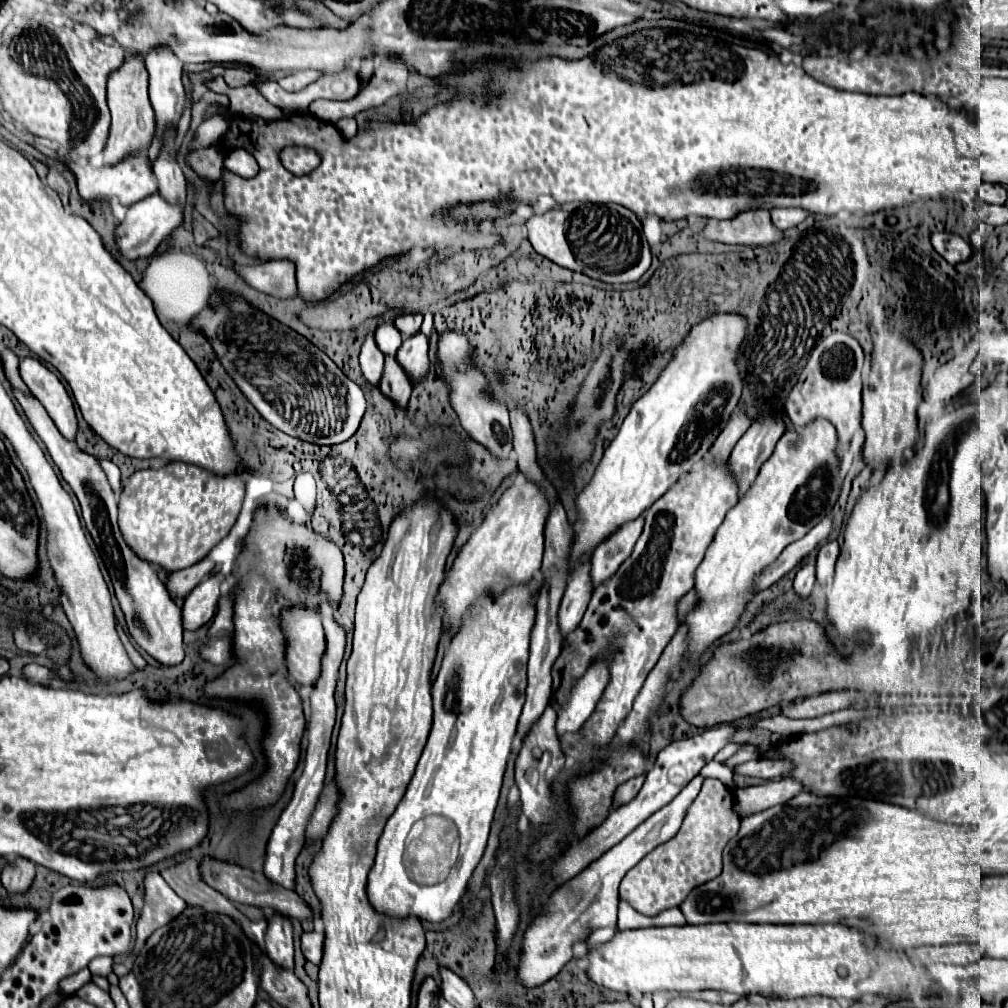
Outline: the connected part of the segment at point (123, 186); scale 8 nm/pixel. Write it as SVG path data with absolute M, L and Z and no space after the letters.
M145 153L127 155L125 159L121 159L119 163L111 165L111 167L93 167L89 163L81 165L77 161L71 161L69 167L77 177L79 195L85 201L103 199L103 197L107 197L107 199L117 197L121 201L121 205L129 207L129 205L133 205L133 203L137 203L137 201L141 201L157 191L157 179L155 179L155 173L151 171L151 163L149 163L149 157Z

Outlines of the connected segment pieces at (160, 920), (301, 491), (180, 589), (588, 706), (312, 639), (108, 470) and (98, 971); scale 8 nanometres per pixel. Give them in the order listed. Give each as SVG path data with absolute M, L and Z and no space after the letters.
M149 873L145 877L145 905L137 921L133 953L145 945L155 929L171 923L171 919L177 919L185 909L187 903L163 881L163 877L159 873Z
M303 473L301 479L295 481L295 497L305 507L307 515L309 515L309 521L311 521L311 517L315 513L315 493L317 493L317 489L315 489L313 475L311 473Z
M203 559L199 563L195 563L193 567L187 567L187 569L181 569L181 571L175 571L171 573L171 579L169 579L169 589L175 593L175 595L187 595L191 593L205 575L209 575L209 571L213 569L213 561L209 559Z
M597 661L591 665L591 671L587 671L571 689L571 697L567 705L563 705L559 717L557 717L557 735L563 733L575 733L581 729L581 725L589 719L593 713L603 689L607 687L609 673L603 661Z
M285 605L281 607L279 613L281 619L281 633L283 633L283 657L287 663L287 673L291 681L297 681L303 687L313 687L313 683L319 677L321 671L321 655L325 651L325 637L323 637L323 627L321 627L321 619L313 609L307 609L305 605Z
M99 461L99 465L103 467L103 471L105 471L105 475L107 475L107 481L109 481L111 489L113 489L113 493L117 493L117 495L119 495L119 493L121 493L121 489L123 489L119 467L117 467L115 463L111 463L111 461Z
M97 957L89 963L89 971L93 975L101 975L107 977L109 973L113 973L113 959L111 957Z

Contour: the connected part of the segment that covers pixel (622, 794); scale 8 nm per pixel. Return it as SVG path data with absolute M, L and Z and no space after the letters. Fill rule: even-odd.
M645 773L639 775L639 777L633 777L633 779L629 779L629 781L625 781L623 785L619 785L617 791L615 791L615 803L617 803L617 805L629 803L629 801L639 793L643 781L645 781ZM623 799L625 799L625 801L623 801Z

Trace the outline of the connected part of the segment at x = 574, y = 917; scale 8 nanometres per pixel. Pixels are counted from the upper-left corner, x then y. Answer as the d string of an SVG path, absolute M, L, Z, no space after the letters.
M701 775L691 779L687 783L687 787L683 787L681 793L671 803L667 803L657 813L653 813L647 821L643 821L635 829L635 833L629 833L621 843L617 843L607 853L603 853L585 871L581 871L571 881L567 881L565 887L555 891L555 895L551 897L551 901L547 905L547 911L541 917L537 917L535 923L525 931L523 957L521 957L521 967L519 967L519 981L525 983L525 987L537 987L537 985L545 983L547 979L555 977L561 971L561 967L571 959L573 945L587 941L595 929L617 925L619 881L635 863L639 863L657 845L675 837L675 833L679 831L679 827L685 819L687 807L699 795L703 781L705 781L705 777L701 777Z

